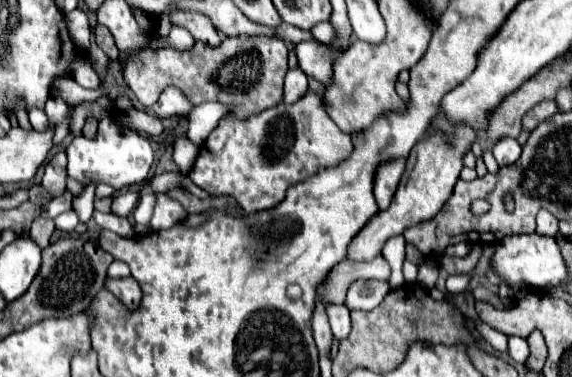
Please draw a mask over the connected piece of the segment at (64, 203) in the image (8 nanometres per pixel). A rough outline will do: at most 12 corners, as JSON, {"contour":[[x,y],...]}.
{"contour":[[66,189],[42,207],[44,219],[72,209],[74,195]]}

